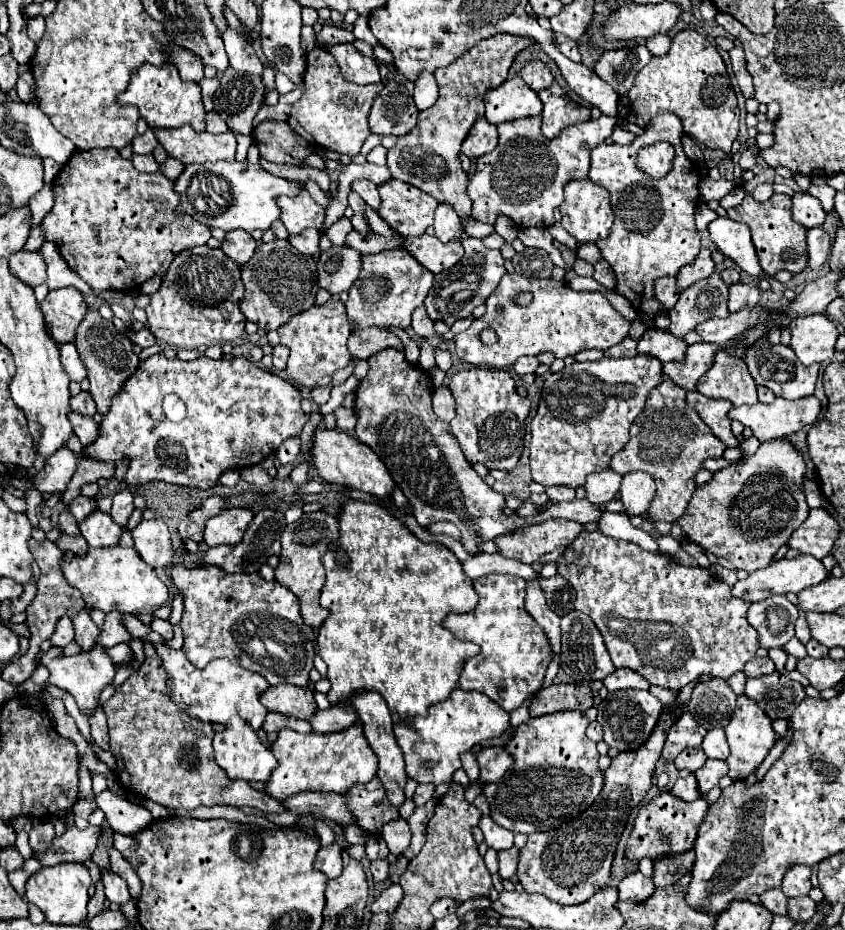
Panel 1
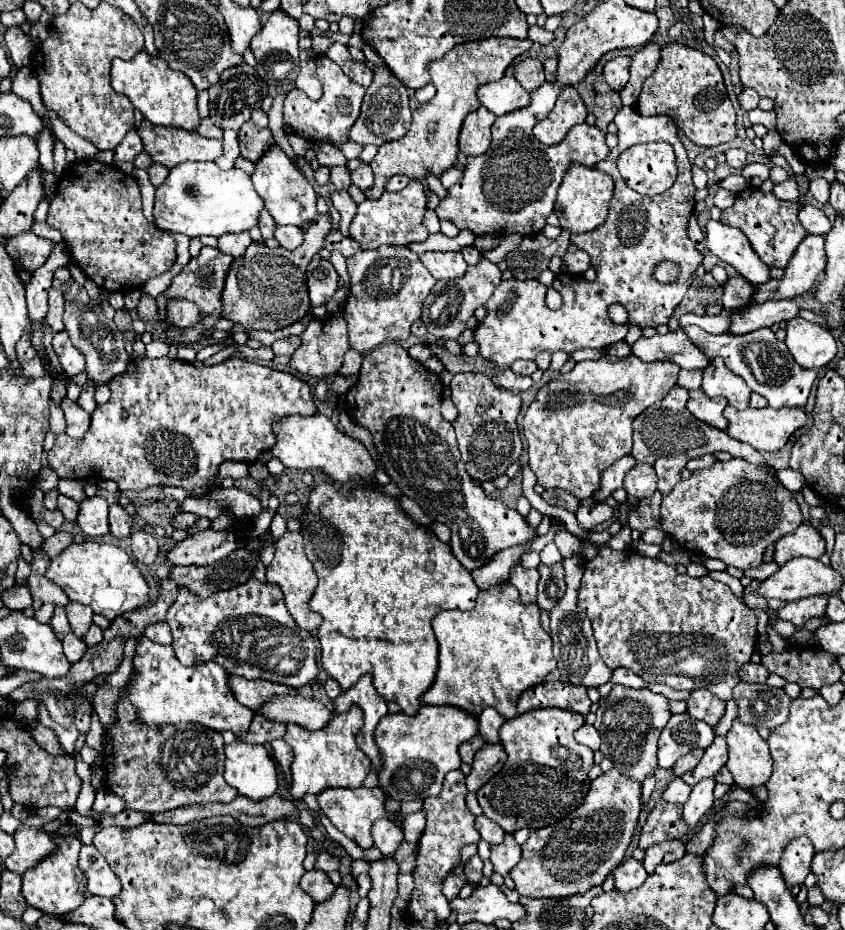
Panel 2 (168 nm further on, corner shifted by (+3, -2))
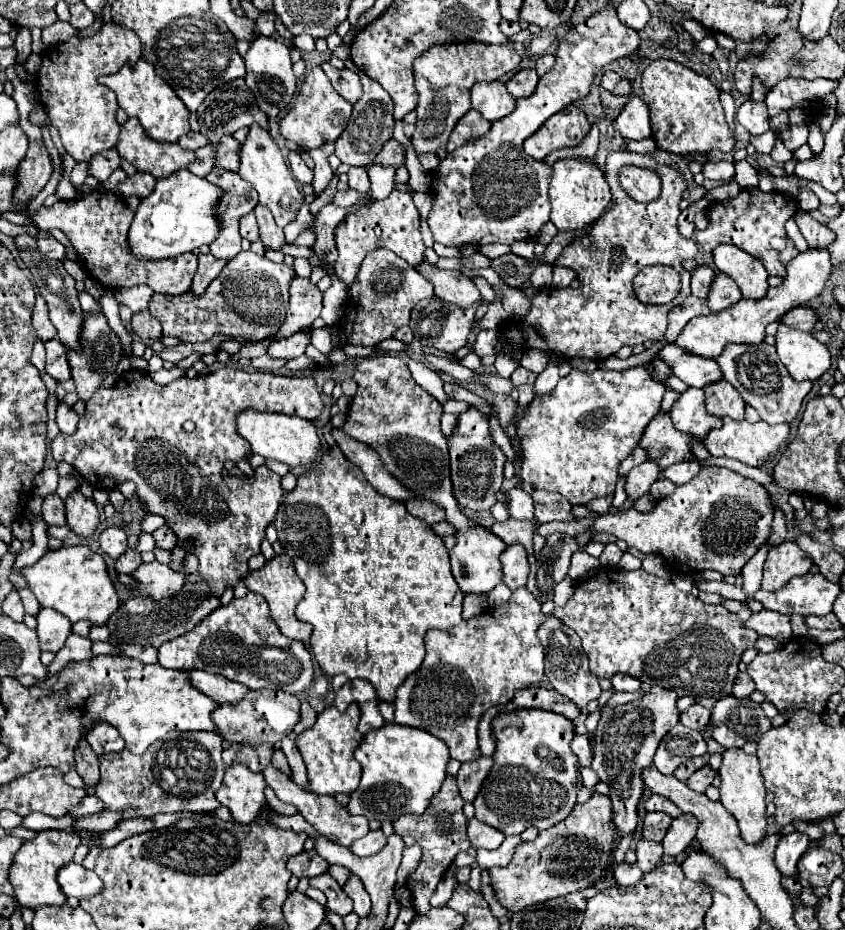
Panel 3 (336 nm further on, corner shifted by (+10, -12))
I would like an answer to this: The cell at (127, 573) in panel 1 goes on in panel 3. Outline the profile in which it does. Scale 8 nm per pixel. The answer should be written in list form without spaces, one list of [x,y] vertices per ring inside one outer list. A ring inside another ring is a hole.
[[[85,545],[49,551],[35,565],[23,567],[23,575],[27,577],[29,589],[39,599],[41,607],[59,611],[71,623],[87,619],[91,621],[91,625],[105,625],[107,619],[121,607],[117,587],[109,577],[103,557]]]

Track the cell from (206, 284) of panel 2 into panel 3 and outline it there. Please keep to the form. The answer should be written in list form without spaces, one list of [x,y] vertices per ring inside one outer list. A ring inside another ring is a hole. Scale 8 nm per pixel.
[[[211,253],[199,255],[199,267],[197,267],[197,273],[195,273],[193,283],[191,283],[191,293],[195,293],[197,297],[203,295],[205,289],[209,287],[209,283],[221,273],[223,267],[225,267],[225,261],[215,259]]]

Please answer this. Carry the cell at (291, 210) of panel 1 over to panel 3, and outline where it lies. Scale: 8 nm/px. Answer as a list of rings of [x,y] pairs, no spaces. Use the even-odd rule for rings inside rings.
[[[251,125],[247,141],[241,147],[241,167],[239,167],[239,175],[249,181],[253,185],[253,189],[259,193],[259,205],[267,207],[273,213],[273,219],[279,227],[285,227],[287,223],[295,221],[301,205],[305,203],[303,193],[297,187],[297,181],[293,177],[293,173],[289,171],[281,149],[277,147],[277,143],[271,139],[271,135],[259,127],[259,125]]]

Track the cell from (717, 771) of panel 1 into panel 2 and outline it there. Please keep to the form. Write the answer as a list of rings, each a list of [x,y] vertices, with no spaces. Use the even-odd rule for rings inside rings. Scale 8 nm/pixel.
[[[702,779],[698,785],[692,787],[690,799],[684,803],[684,809],[682,809],[682,819],[688,825],[688,833],[686,833],[684,841],[692,839],[692,835],[696,833],[698,821],[712,807],[712,803],[714,803],[714,795],[712,795],[714,785],[716,785],[714,779]]]

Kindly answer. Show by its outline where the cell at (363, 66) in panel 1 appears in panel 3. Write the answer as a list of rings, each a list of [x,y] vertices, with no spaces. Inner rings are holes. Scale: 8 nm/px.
[[[321,63],[321,69],[327,73],[327,77],[331,79],[335,91],[345,97],[349,103],[355,103],[363,89],[361,89],[361,81],[359,81],[359,75],[355,71],[349,71],[349,69],[337,69],[333,67],[331,63]]]

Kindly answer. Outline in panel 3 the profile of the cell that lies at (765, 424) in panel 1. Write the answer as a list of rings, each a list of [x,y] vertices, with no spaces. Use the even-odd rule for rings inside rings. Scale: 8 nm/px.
[[[725,417],[723,419],[723,427],[721,429],[713,429],[709,431],[709,435],[703,439],[707,451],[713,457],[733,457],[745,465],[751,467],[761,467],[765,463],[771,463],[775,459],[775,455],[779,453],[781,443],[789,437],[789,425],[787,423],[779,423],[779,425],[769,425],[765,421],[757,421],[757,423],[749,423],[749,421],[735,421]]]

